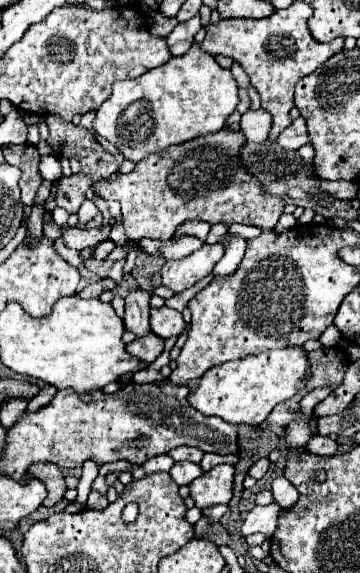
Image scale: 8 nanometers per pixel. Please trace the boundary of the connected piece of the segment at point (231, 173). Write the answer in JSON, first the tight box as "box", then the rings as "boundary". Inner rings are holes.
{"box":[93,127,285,241],"boundary":[[[225,127],[217,133],[173,145],[167,153],[147,155],[129,175],[119,175],[117,181],[99,181],[93,185],[93,191],[105,201],[121,203],[125,233],[131,241],[141,241],[143,237],[167,241],[175,235],[179,225],[191,219],[211,225],[245,223],[269,233],[283,215],[285,201],[267,193],[253,175],[245,175],[239,159],[243,145],[245,135]]]}

